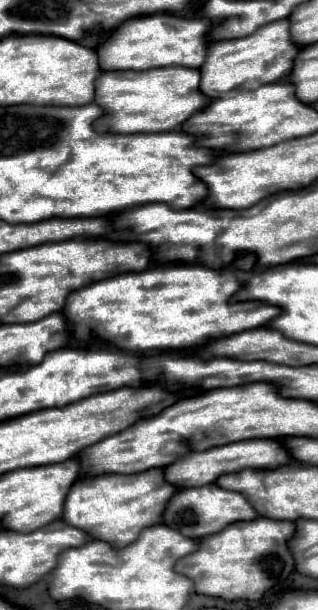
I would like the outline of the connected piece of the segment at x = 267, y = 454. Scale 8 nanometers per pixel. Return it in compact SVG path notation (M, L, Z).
M245 440L245 442L235 442L235 444L219 446L219 448L209 448L203 452L189 452L185 458L181 456L179 460L175 460L167 468L163 468L163 474L169 484L175 484L175 488L195 488L195 486L215 482L221 474L239 472L243 468L255 468L255 470L275 468L275 466L281 466L287 462L293 462L293 460L287 456L287 452L283 452L283 446L279 442L275 442L275 440Z

